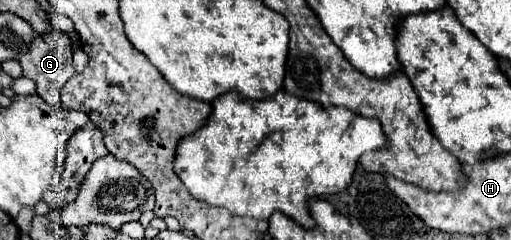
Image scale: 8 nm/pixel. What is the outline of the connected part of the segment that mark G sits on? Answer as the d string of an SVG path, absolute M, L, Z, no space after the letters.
M51 29L51 33L47 35L37 35L31 43L31 49L29 53L25 53L21 59L19 59L21 67L23 67L23 77L29 77L35 81L37 89L39 89L39 97L43 97L49 105L61 105L61 95L59 95L59 89L63 87L63 83L67 79L71 79L75 75L75 69L73 69L73 47L71 47L71 41L69 37L63 33L63 31L55 31Z

